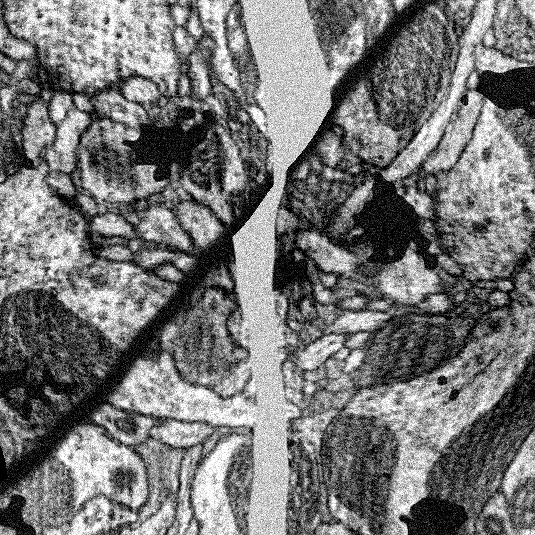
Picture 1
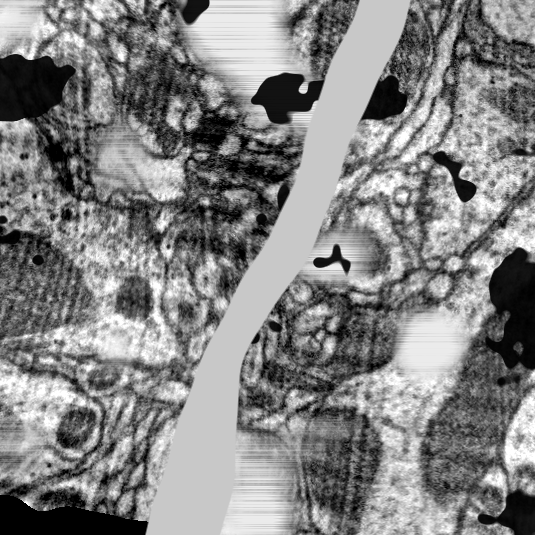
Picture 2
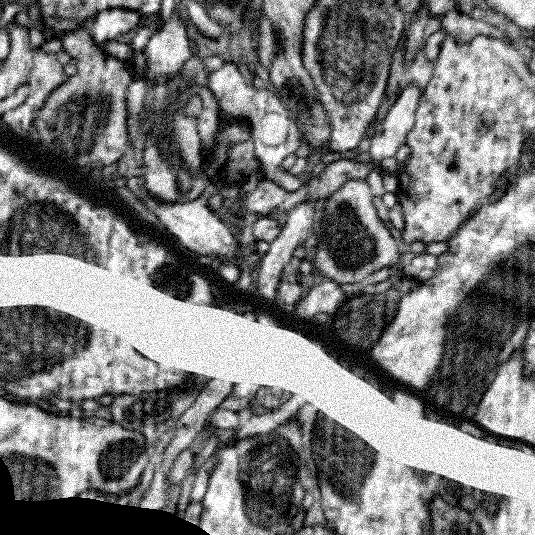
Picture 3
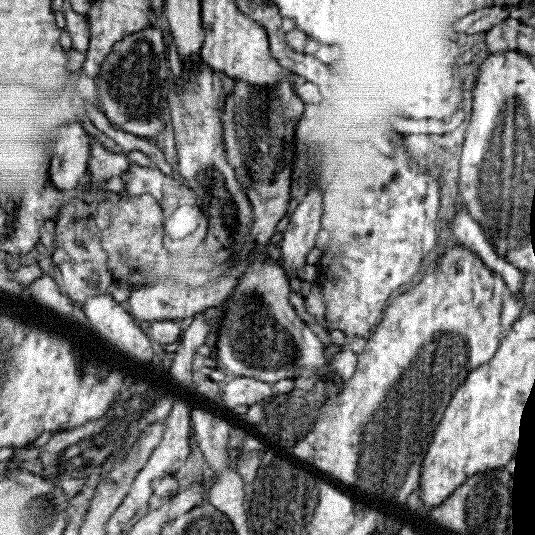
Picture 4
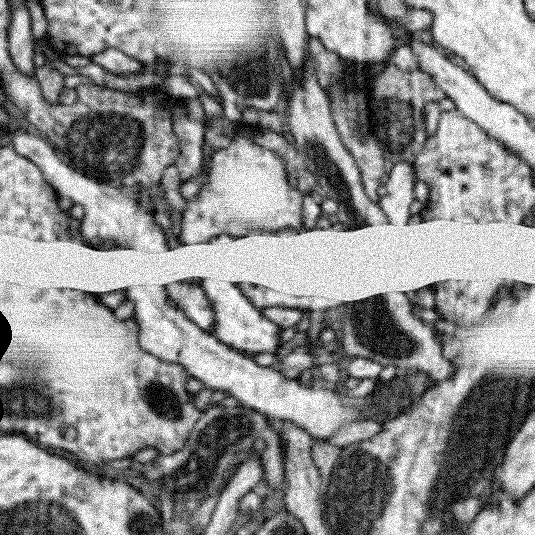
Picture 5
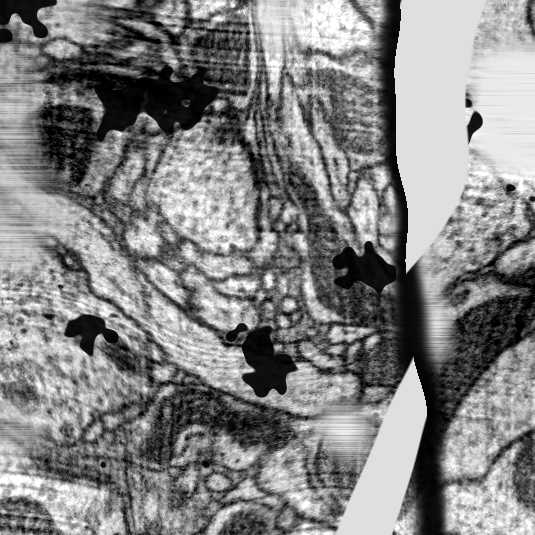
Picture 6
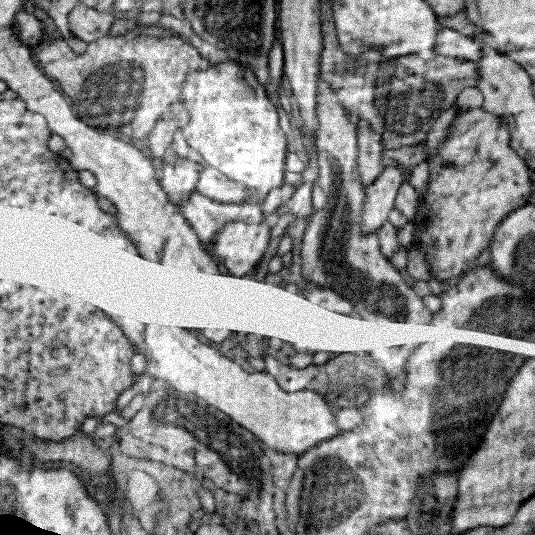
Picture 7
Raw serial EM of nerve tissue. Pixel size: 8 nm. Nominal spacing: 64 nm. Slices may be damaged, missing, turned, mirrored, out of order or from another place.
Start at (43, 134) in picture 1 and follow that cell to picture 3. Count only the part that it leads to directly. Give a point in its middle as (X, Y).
(17, 70)

